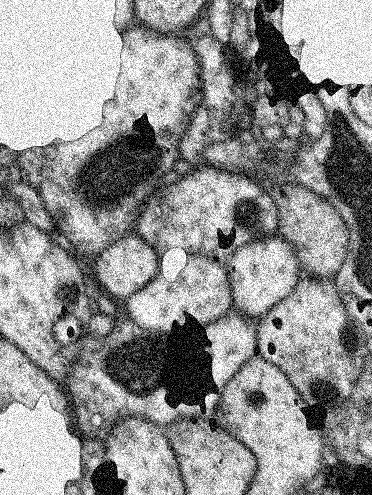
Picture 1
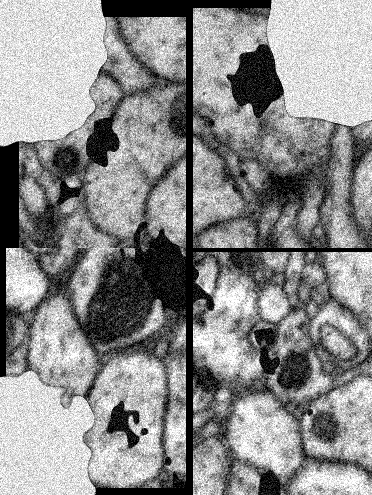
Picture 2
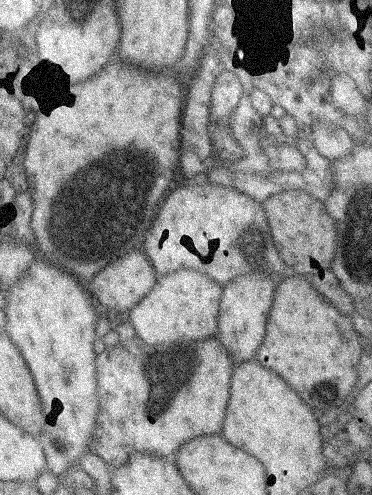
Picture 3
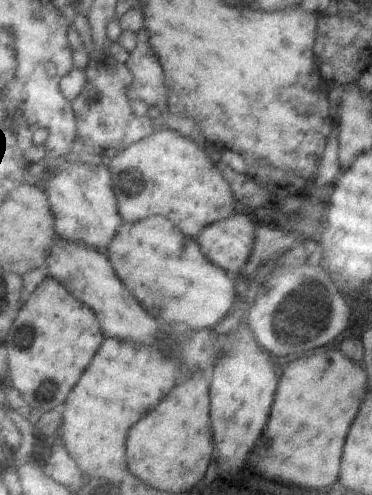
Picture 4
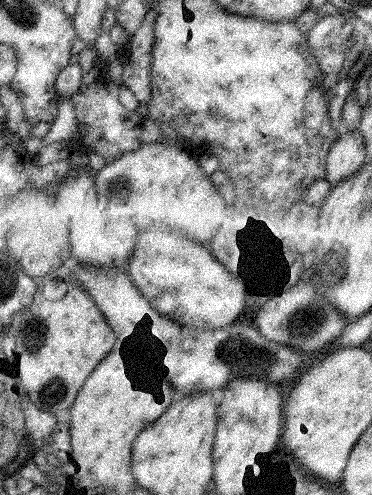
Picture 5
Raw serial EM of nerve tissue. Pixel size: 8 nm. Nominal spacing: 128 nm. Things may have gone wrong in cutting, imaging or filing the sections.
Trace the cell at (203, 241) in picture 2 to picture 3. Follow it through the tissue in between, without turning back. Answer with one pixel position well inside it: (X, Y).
(119, 287)

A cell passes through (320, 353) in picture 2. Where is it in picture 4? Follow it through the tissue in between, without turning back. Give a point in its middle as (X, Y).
(148, 84)

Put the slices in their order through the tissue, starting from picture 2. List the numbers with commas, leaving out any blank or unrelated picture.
2, 4, 5, 1, 3

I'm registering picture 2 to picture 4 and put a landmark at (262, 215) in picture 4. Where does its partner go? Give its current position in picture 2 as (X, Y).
(268, 222)

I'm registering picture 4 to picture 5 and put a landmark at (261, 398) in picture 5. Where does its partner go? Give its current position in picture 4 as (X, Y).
(253, 397)

